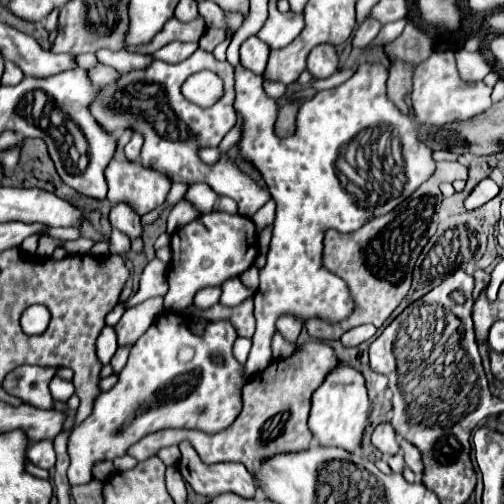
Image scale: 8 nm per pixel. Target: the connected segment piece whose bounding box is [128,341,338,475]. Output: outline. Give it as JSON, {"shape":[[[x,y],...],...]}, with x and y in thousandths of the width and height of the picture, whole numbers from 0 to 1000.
{"shape":[[[619,677],[595,688],[599,700],[579,700],[567,712],[544,712],[532,732],[508,740],[496,760],[488,760],[480,776],[484,812],[472,831],[452,847],[452,855],[429,863],[405,863],[401,855],[341,855],[325,851],[317,859],[290,863],[274,879],[254,891],[254,903],[286,915],[310,903],[321,887],[353,883],[357,875],[377,875],[381,887],[393,895],[397,911],[413,923],[437,915],[468,915],[488,923],[488,931],[504,942],[508,927],[536,911],[540,903],[556,899],[591,899],[615,887],[619,863],[611,851],[611,819],[615,819],[615,792],[619,780],[647,756],[655,736],[671,724],[671,708],[663,692],[639,677]]]}

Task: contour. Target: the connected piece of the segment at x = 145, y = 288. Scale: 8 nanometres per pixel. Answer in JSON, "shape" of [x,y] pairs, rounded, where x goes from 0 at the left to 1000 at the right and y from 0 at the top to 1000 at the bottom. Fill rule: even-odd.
{"shape":[[[306,510],[278,554],[278,569],[274,581],[258,593],[258,605],[270,605],[278,597],[290,597],[298,589],[325,589],[333,581],[333,526],[325,518],[317,518],[313,510]]]}

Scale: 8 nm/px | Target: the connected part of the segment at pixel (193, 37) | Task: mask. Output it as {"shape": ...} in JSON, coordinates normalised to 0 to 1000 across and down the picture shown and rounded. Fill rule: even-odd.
{"shape":[[[341,34],[325,58],[286,93],[274,93],[274,97],[258,97],[258,101],[278,101],[278,105],[310,105],[313,97],[321,97],[325,89],[341,85],[341,81],[393,81],[405,65],[405,38],[389,38],[389,46],[357,46],[349,34]]]}

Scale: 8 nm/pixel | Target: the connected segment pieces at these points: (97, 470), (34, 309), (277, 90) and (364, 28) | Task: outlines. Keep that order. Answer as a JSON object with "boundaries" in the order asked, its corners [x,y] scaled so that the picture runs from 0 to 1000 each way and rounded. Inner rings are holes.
{"boundaries":[[[[202,915],[202,919],[190,919],[187,927],[187,950],[198,950],[206,958],[206,950],[218,950],[226,942],[226,923],[218,915]]],[[[60,605],[40,631],[40,645],[48,661],[71,665],[85,661],[99,637],[99,617],[87,605]]],[[[524,157],[524,161],[520,161],[520,173],[524,173],[524,185],[528,185],[532,192],[540,192],[540,196],[563,192],[563,185],[567,185],[567,173],[563,173],[560,165],[548,165],[548,161]]],[[[730,34],[730,38],[710,54],[710,62],[706,62],[706,69],[702,69],[698,89],[702,89],[702,93],[726,93],[730,85],[738,85],[738,81],[746,77],[746,69],[750,69],[754,54],[758,54],[758,50],[754,50],[754,42],[750,42],[750,38]]]]}

